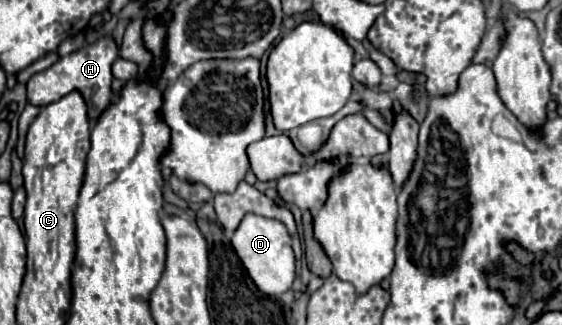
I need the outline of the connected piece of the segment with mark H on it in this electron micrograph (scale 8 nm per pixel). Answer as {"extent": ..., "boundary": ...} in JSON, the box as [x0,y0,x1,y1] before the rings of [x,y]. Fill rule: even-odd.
{"extent":[27,37,117,115],"boundary":[[[103,37],[89,47],[83,47],[71,55],[65,55],[55,65],[51,65],[41,73],[35,73],[27,81],[27,101],[35,107],[47,107],[49,103],[55,103],[61,97],[65,97],[67,93],[79,91],[81,97],[87,101],[89,115],[99,115],[103,113],[103,109],[107,109],[107,105],[111,105],[111,95],[113,95],[111,65],[115,59],[117,59],[117,45],[111,37]]]}

